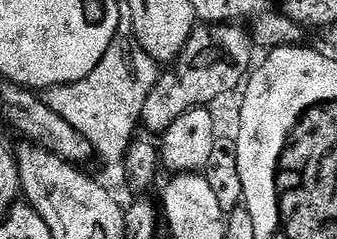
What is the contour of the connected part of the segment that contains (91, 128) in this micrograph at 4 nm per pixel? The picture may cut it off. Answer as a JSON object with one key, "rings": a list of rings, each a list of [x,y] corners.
{"rings":[[[140,48],[134,51],[127,68],[132,86],[121,86],[121,82],[113,82],[113,74],[109,74],[109,78],[97,78],[97,82],[93,82],[93,77],[89,74],[69,85],[54,86],[43,98],[55,113],[67,120],[68,124],[89,141],[98,155],[101,153],[102,160],[109,166],[120,167],[124,163],[129,144],[142,121],[145,101],[159,77],[159,70],[153,59]]]}

